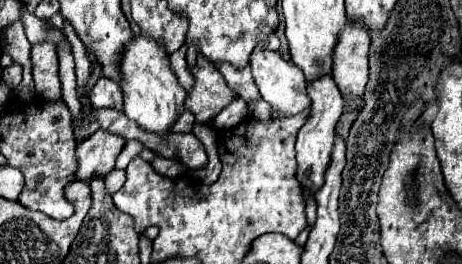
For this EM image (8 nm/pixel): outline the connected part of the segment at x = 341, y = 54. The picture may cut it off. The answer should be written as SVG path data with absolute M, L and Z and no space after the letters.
M348 21L342 31L342 39L338 41L338 51L334 51L334 81L344 97L344 111L336 125L336 133L342 139L348 137L348 131L350 131L354 119L360 115L360 111L364 107L364 87L368 83L368 47L370 47L368 31L362 29L360 23Z

